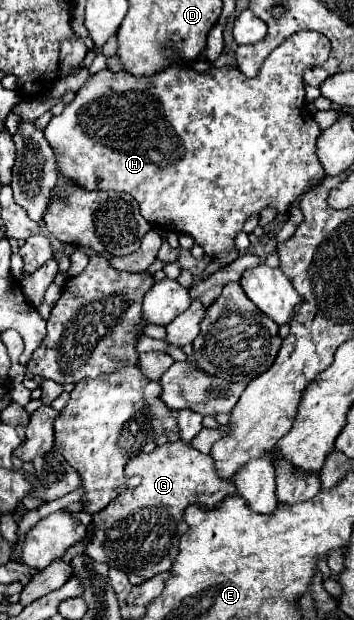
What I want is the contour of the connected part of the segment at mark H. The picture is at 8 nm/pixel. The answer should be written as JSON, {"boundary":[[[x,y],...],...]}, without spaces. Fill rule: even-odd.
{"boundary":[[[298,31],[296,35],[286,39],[280,47],[276,47],[270,53],[266,63],[262,65],[262,71],[252,79],[244,77],[236,67],[222,67],[222,69],[210,69],[206,73],[196,73],[194,69],[190,69],[186,65],[172,65],[170,69],[166,69],[154,77],[142,77],[142,79],[138,79],[130,73],[124,73],[124,71],[114,73],[110,69],[102,69],[100,73],[88,77],[84,87],[76,93],[74,101],[68,103],[58,117],[52,117],[44,135],[50,143],[50,147],[60,153],[58,169],[64,175],[68,175],[70,179],[74,179],[78,185],[82,185],[84,189],[104,189],[104,191],[130,193],[138,201],[142,217],[146,217],[154,227],[160,227],[160,229],[168,227],[168,231],[172,231],[172,233],[174,231],[188,233],[194,237],[194,241],[204,249],[204,253],[208,257],[218,257],[218,255],[224,255],[234,249],[234,237],[242,229],[244,221],[250,215],[260,213],[264,207],[274,207],[278,213],[286,213],[288,207],[302,193],[306,193],[310,189],[310,179],[314,179],[314,177],[324,179],[324,169],[316,159],[316,139],[320,135],[320,127],[306,107],[302,75],[304,75],[306,67],[326,63],[328,53],[330,53],[330,41],[322,33]]]}

